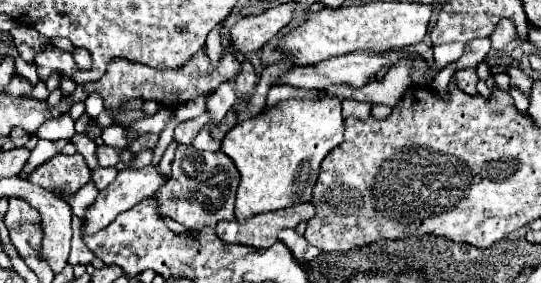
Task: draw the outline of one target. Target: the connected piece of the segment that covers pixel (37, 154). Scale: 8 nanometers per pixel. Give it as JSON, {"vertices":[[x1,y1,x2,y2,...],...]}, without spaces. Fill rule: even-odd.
{"vertices":[[38,140,38,144,32,150,32,154,30,154,30,158,28,158,26,168,24,168,22,174,30,174,34,170,34,166,42,164,42,160,50,160,56,154,58,154,58,150,56,150,56,146,50,140]]}

